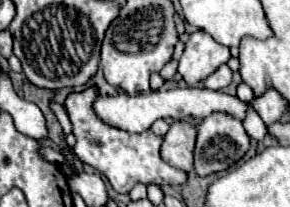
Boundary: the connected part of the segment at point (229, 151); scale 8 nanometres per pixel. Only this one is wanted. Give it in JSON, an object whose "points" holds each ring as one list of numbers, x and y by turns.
{"points":[[213,113,197,127,195,171,207,177,235,165,249,149,243,123,227,113]]}

